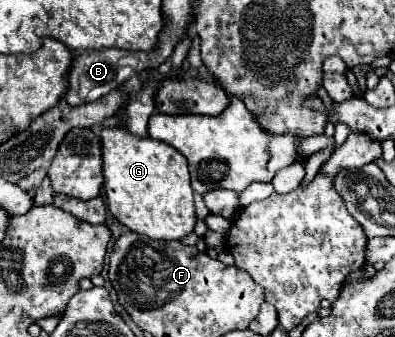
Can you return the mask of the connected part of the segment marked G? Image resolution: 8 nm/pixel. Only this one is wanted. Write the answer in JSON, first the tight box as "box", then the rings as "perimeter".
{"box":[101,125,197,241],"perimeter":[[[115,125],[101,129],[101,145],[107,207],[119,223],[159,241],[179,241],[195,229],[197,217],[187,159],[179,151],[167,147],[167,143],[155,143],[151,137],[139,139],[125,127]]]}

